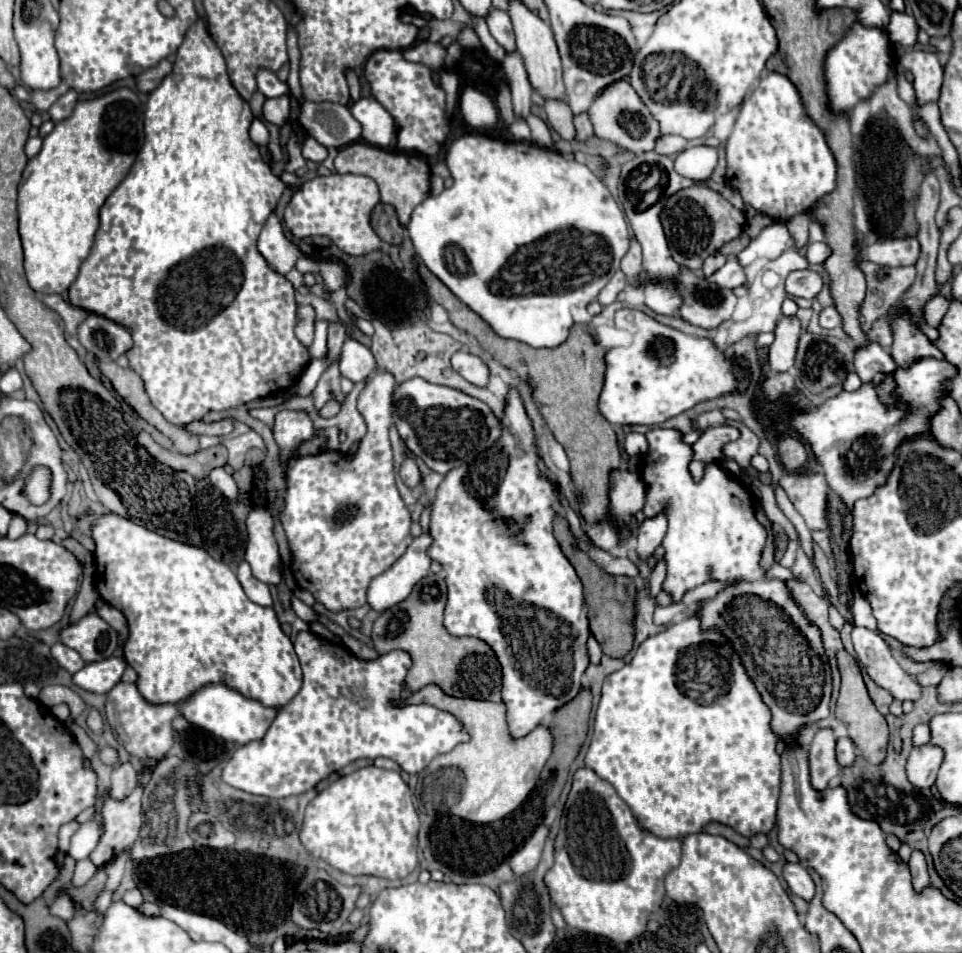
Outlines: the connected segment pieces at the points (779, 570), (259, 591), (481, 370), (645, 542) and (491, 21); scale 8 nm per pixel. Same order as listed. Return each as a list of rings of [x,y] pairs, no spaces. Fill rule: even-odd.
[[[775,563],[769,571],[767,571],[767,575],[765,575],[767,579],[781,579],[781,581],[785,581],[785,579],[793,579],[795,575],[789,571],[789,569],[785,569],[783,565],[779,565],[779,563]]]
[[[241,561],[241,563],[239,563],[239,567],[237,567],[237,577],[239,577],[239,583],[241,583],[245,595],[247,595],[253,603],[264,607],[272,606],[273,600],[269,585],[259,581],[259,579],[255,579],[255,577],[251,575],[251,567],[247,565],[247,561]]]
[[[457,351],[451,357],[451,365],[463,379],[473,383],[475,387],[487,387],[487,383],[489,383],[489,369],[477,355],[473,355],[469,351]]]
[[[665,511],[657,513],[655,517],[647,517],[641,527],[639,527],[639,547],[637,547],[637,553],[639,557],[647,559],[649,555],[653,555],[653,551],[661,545],[663,537],[665,537],[665,531],[667,531],[667,519],[665,519]]]
[[[493,9],[485,21],[487,21],[487,27],[489,27],[491,35],[495,37],[495,41],[497,41],[507,53],[513,53],[517,47],[515,47],[515,35],[513,35],[513,25],[511,25],[509,15],[507,15],[505,11]]]

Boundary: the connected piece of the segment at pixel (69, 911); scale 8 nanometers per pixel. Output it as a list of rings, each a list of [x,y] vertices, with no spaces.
[[[59,891],[53,905],[51,905],[51,913],[65,919],[65,921],[71,921],[75,917],[75,905],[71,901],[71,897],[65,893],[65,891]]]

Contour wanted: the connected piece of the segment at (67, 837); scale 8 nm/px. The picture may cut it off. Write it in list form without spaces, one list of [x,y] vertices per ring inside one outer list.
[[[71,821],[71,823],[67,823],[67,825],[61,827],[61,831],[59,831],[59,849],[61,851],[67,851],[69,849],[69,841],[71,841],[71,837],[73,837],[73,833],[77,829],[79,829],[79,823],[77,821]]]

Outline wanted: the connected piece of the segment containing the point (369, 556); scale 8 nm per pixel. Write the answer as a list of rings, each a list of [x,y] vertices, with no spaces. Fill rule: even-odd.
[[[377,371],[367,379],[365,389],[359,395],[359,413],[367,419],[367,435],[359,443],[355,455],[339,451],[321,451],[317,455],[299,457],[289,467],[289,481],[285,493],[285,509],[281,523],[293,553],[293,569],[299,587],[313,593],[313,597],[329,611],[347,611],[365,605],[365,595],[373,575],[381,575],[385,567],[391,567],[413,541],[411,515],[395,487],[393,449],[389,441],[391,409],[393,409],[395,379],[391,373]]]

